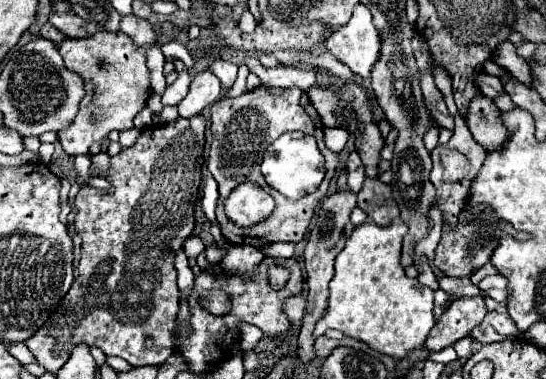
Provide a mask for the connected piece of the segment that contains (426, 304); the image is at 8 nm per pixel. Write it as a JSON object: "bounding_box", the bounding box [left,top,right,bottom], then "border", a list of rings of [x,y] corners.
{"bounding_box":[314,217,436,359],"border":[[[400,217],[388,227],[380,227],[370,221],[352,231],[346,247],[336,257],[336,275],[330,281],[328,313],[318,321],[314,337],[323,335],[326,329],[338,329],[394,359],[404,359],[410,351],[424,345],[436,323],[432,315],[434,295],[428,287],[420,285],[418,279],[408,279],[400,265],[402,237],[406,231],[408,227]]]}

